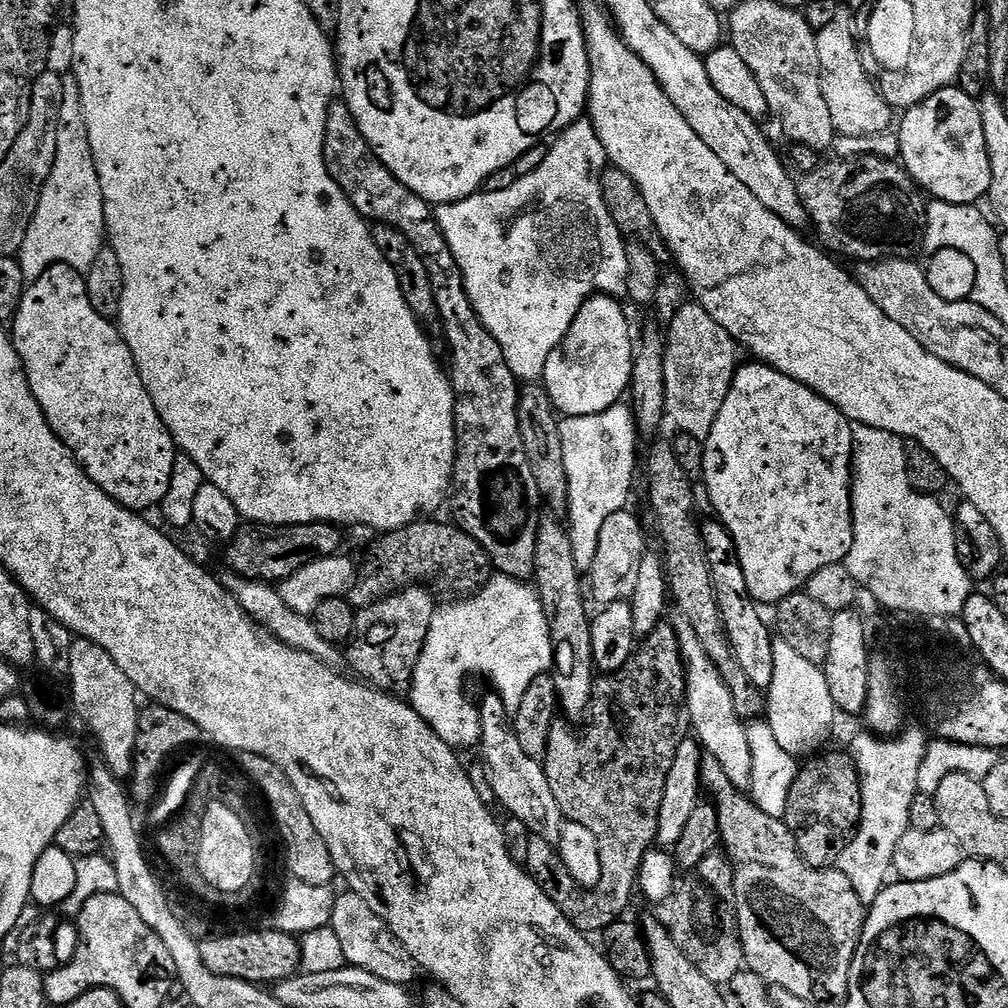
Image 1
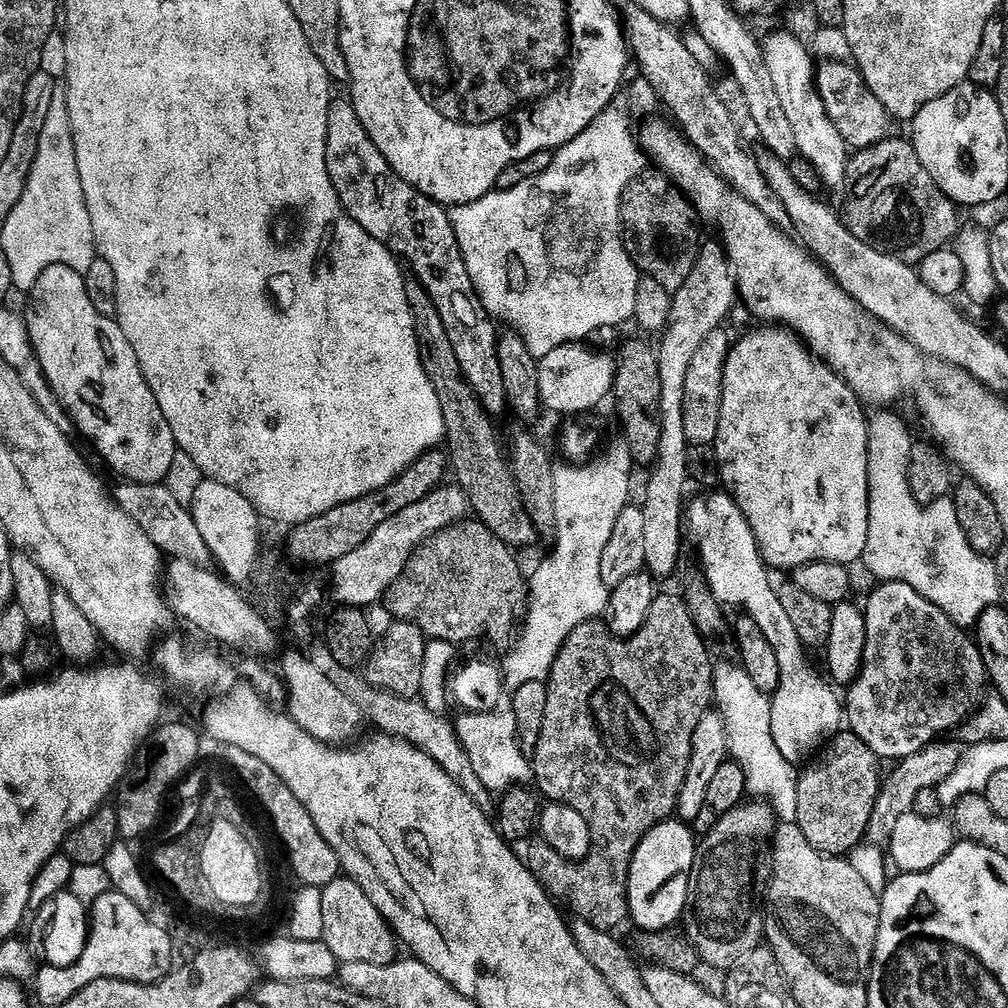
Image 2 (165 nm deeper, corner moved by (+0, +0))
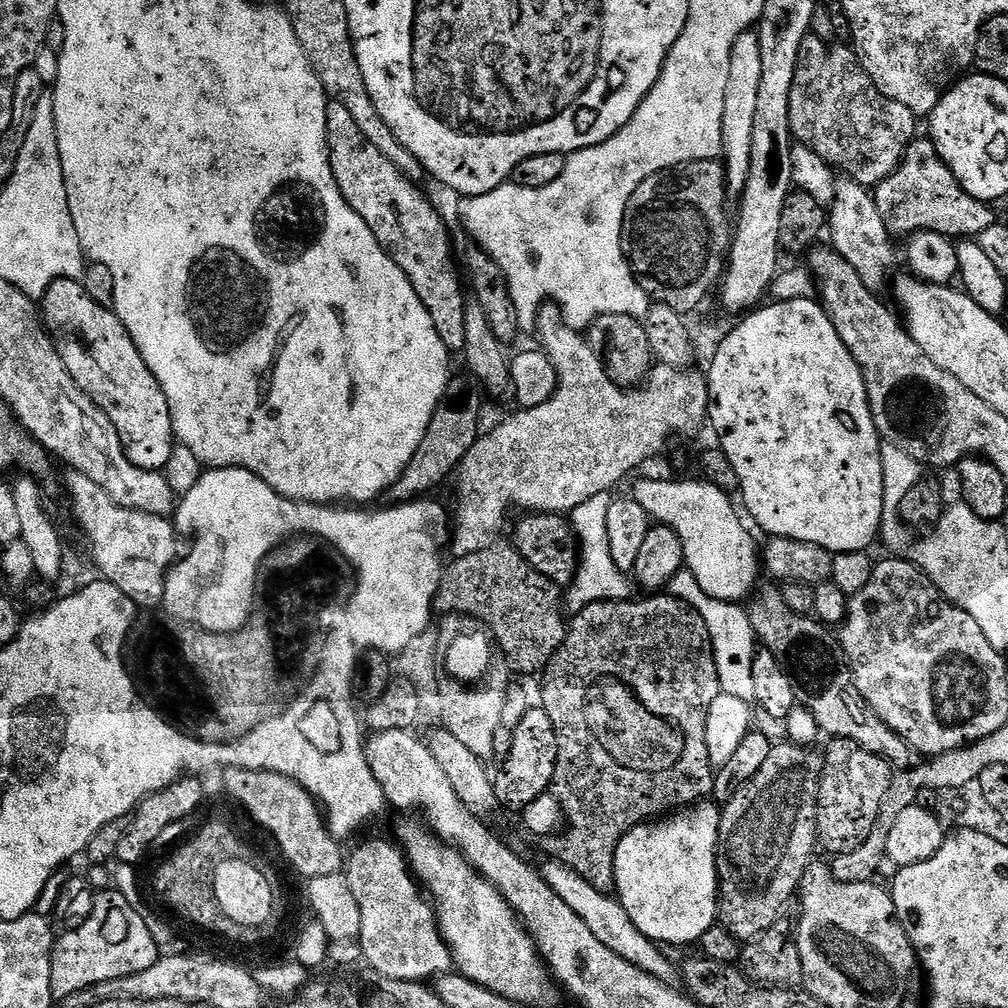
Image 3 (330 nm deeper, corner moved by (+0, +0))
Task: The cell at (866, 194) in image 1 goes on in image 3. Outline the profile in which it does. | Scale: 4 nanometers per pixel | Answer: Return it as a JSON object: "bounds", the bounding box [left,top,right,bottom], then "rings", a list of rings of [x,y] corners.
{"bounds":[875,139,998,238],"rings":[[[913,139],[896,169],[882,183],[875,185],[876,206],[878,214],[882,216],[882,222],[886,224],[886,230],[896,238],[908,238],[917,232],[937,232],[949,238],[979,238],[988,227],[997,223],[998,216],[992,213],[993,205],[966,194],[966,190],[962,190],[946,162],[942,162],[931,139],[920,139]]]}

